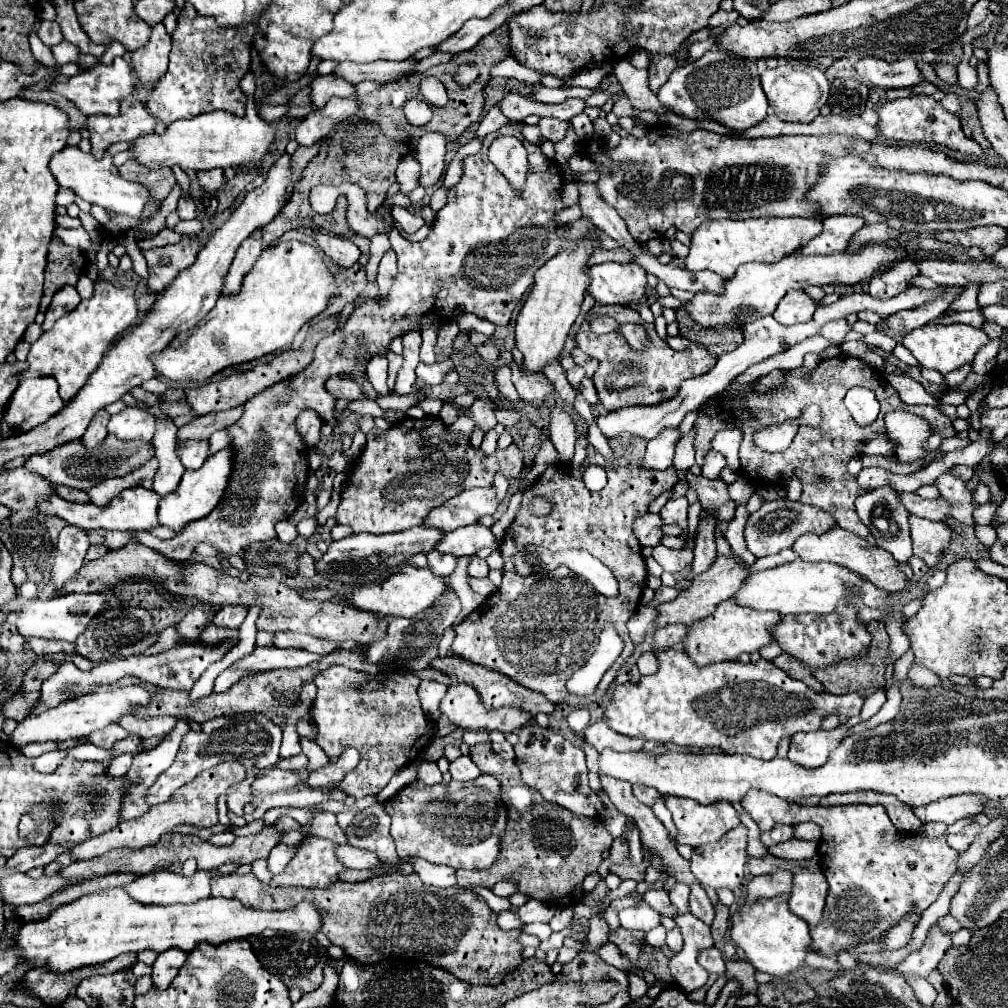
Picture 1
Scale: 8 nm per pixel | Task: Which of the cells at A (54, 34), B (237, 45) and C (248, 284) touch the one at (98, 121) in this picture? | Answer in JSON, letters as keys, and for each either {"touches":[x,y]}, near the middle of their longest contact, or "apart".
{"A":"apart","B":{"touches":[150,112]},"C":"apart"}

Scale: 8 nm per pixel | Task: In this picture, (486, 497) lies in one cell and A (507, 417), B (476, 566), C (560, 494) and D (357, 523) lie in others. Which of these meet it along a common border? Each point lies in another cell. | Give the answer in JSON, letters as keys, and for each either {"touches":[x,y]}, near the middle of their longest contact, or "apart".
{"A":"apart","B":"apart","C":"apart","D":{"touches":[454,496]}}

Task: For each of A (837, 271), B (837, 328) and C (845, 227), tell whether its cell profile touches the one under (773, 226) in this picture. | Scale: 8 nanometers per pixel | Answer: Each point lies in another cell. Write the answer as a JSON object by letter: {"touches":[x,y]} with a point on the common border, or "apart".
{"A":{"touches":[761,262]},"B":"apart","C":{"touches":[813,237]}}

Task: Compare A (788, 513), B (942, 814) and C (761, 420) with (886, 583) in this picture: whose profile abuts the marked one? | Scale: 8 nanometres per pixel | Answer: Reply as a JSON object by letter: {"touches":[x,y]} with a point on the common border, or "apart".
{"A":{"touches":[813,534]},"B":"apart","C":{"touches":[850,531]}}

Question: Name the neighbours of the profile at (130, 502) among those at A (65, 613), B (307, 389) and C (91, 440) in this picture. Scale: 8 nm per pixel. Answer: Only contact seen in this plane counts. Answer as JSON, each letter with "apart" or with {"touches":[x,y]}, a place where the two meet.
{"A":"apart","B":{"touches":[141,530]},"C":"apart"}

